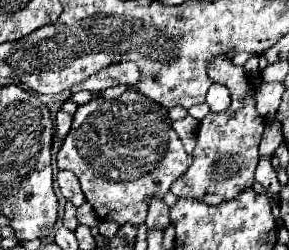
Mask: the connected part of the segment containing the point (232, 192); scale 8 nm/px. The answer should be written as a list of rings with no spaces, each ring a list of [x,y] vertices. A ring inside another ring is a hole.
[[[215,56],[211,60],[207,74],[213,82],[223,84],[231,92],[231,106],[219,114],[207,114],[199,122],[197,132],[197,146],[191,152],[193,164],[187,168],[187,172],[171,184],[171,192],[185,198],[193,196],[207,204],[221,204],[231,198],[237,198],[243,190],[251,188],[255,182],[255,168],[259,162],[259,142],[263,136],[263,130],[267,126],[267,120],[257,112],[253,98],[255,88],[249,82],[247,72],[243,66],[233,64],[233,58],[229,56]]]

